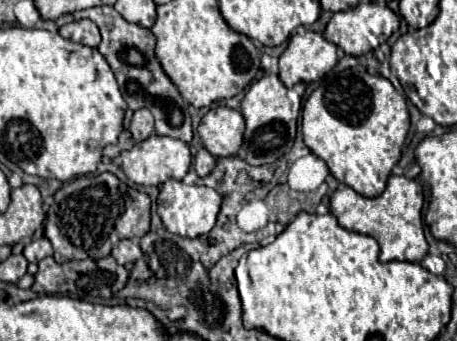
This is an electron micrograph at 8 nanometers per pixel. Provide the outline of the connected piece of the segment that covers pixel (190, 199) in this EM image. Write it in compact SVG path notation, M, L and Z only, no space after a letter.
M167 179L161 185L161 193L157 197L157 213L163 225L171 233L183 235L189 239L207 235L215 227L219 209L221 209L221 195L215 189L201 187L201 185L185 185L183 181L177 181L177 179Z

